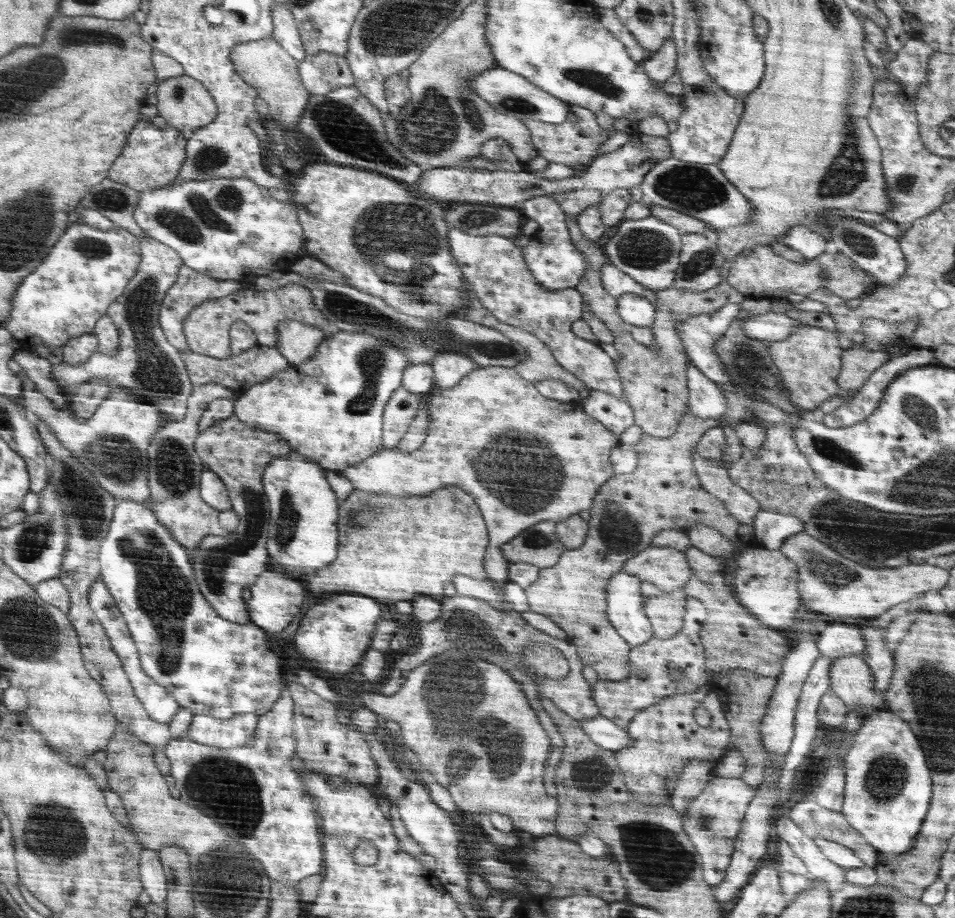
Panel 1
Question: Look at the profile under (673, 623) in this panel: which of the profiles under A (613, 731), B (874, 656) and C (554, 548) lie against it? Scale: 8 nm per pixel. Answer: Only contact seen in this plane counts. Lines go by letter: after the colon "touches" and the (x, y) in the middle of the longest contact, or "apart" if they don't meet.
A: apart
B: apart
C: apart

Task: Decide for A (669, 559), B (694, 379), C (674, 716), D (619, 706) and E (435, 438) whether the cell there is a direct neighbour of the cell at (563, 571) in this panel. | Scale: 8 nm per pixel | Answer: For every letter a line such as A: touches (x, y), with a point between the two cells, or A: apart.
A: touches (635, 555)
B: touches (705, 418)
C: apart
D: touches (628, 675)
E: touches (598, 490)

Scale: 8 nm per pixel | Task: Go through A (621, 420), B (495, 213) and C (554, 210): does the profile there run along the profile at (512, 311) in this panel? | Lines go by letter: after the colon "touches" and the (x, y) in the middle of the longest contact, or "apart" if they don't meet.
A: touches (610, 393)
B: touches (480, 236)
C: touches (537, 279)

